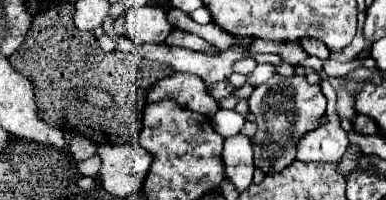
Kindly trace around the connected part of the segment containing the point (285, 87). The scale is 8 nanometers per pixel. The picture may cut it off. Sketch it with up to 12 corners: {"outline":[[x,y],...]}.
{"outline":[[274,75],[252,93],[256,167],[296,159],[326,113],[320,85]]}

